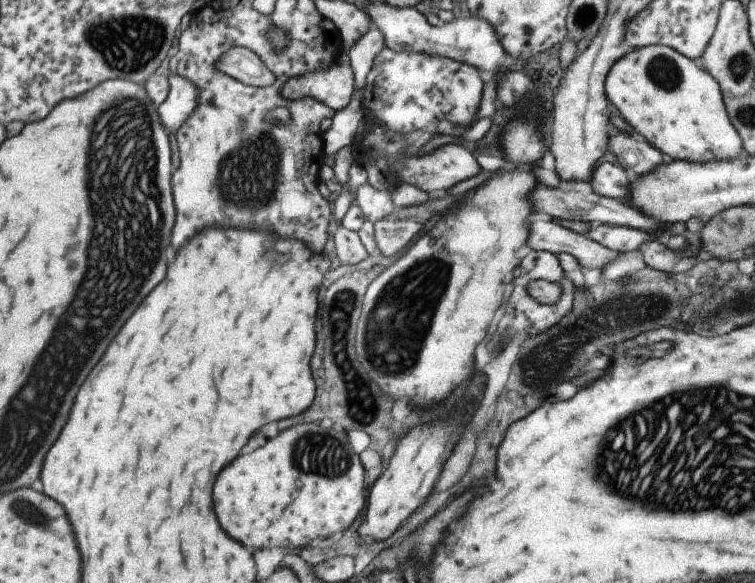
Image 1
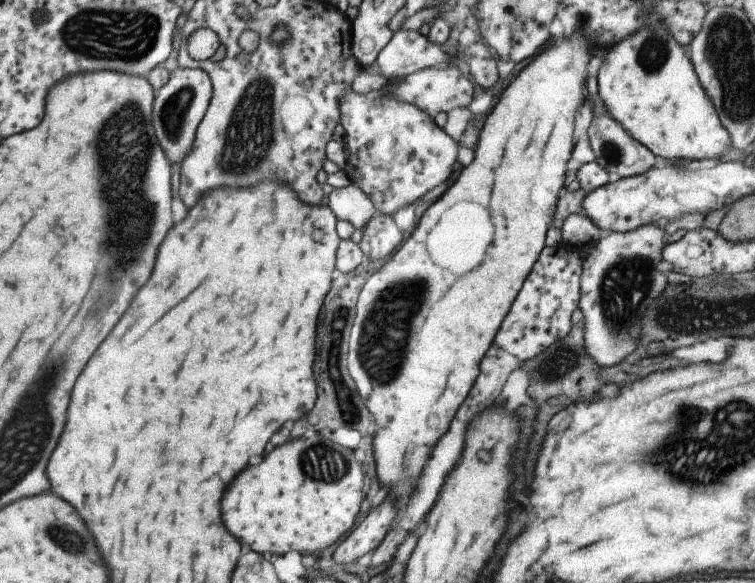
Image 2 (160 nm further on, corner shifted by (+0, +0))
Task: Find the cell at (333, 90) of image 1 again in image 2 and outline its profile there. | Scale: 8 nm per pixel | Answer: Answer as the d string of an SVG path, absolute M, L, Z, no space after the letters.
M350 90L340 99L340 124L344 130L343 143L347 158L343 170L353 186L369 198L375 214L393 215L403 205L413 205L427 190L443 182L455 164L457 144L433 123L426 112L412 104L398 101L385 91L370 91L358 95Z

